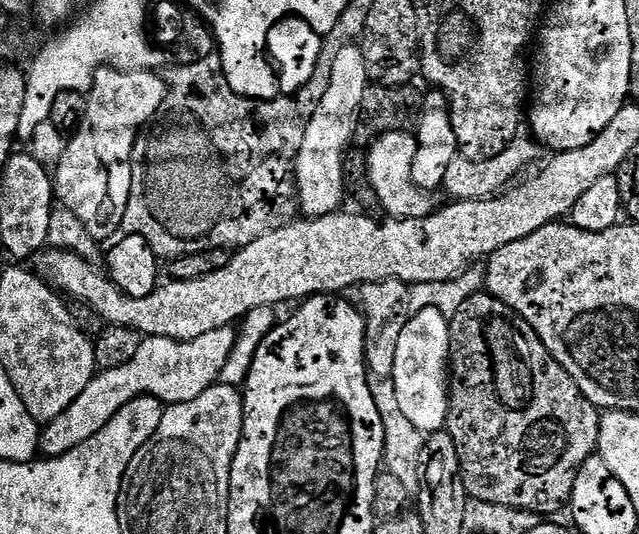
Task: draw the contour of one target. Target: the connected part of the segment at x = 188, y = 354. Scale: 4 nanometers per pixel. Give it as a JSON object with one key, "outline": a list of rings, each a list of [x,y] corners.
{"outline":[[[236,327],[211,330],[211,334],[203,334],[203,338],[194,340],[172,340],[162,336],[150,336],[142,339],[135,358],[131,362],[123,362],[123,366],[115,366],[98,371],[91,382],[87,382],[87,390],[59,414],[59,418],[48,421],[39,432],[39,452],[42,457],[62,456],[75,446],[83,446],[87,438],[95,438],[127,402],[140,396],[154,396],[162,404],[182,404],[191,402],[191,398],[199,398],[203,390],[212,388],[221,378],[223,366],[229,361],[233,347],[237,345],[239,335]]]}

